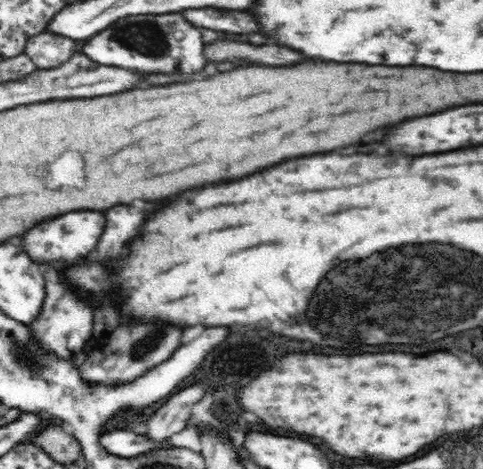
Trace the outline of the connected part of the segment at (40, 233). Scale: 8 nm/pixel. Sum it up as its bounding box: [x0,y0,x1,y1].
[20,210,104,264]

